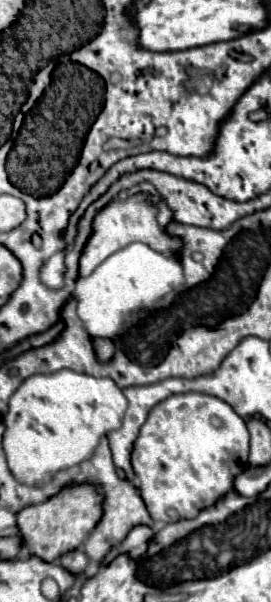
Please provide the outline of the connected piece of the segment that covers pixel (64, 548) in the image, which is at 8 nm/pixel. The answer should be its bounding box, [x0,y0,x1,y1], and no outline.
[16,484,102,562]

